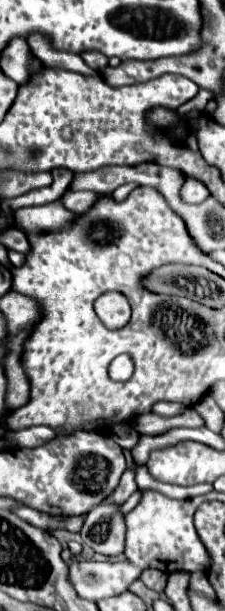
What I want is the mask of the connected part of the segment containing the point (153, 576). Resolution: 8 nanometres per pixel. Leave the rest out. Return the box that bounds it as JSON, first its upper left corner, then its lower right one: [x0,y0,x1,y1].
[140,568,168,594]

